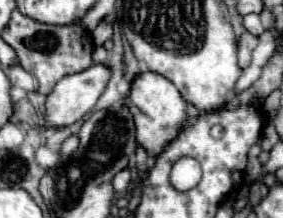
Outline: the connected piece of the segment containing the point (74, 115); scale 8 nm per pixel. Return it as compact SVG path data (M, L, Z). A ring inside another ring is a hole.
M93 64L83 72L61 78L61 82L57 82L53 92L47 96L45 124L49 128L63 128L81 120L93 110L109 78L111 68L107 64Z

